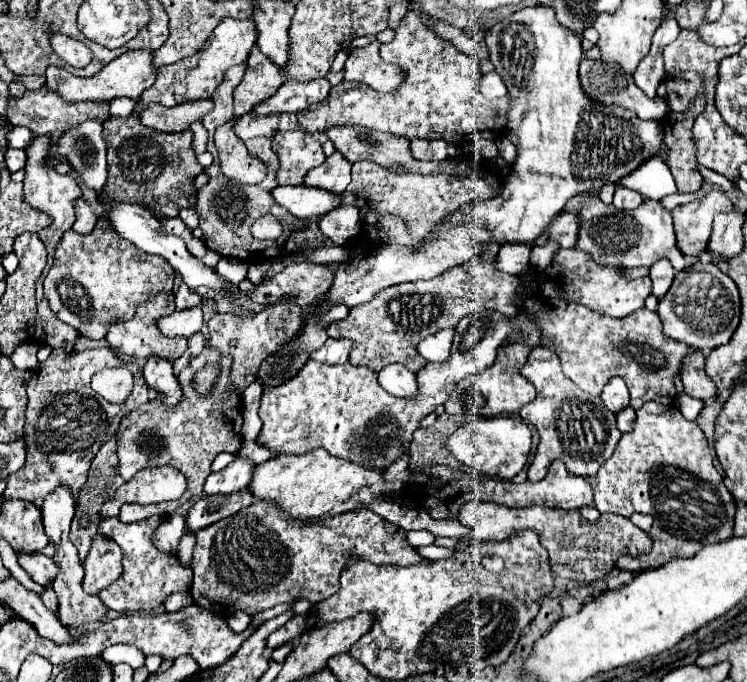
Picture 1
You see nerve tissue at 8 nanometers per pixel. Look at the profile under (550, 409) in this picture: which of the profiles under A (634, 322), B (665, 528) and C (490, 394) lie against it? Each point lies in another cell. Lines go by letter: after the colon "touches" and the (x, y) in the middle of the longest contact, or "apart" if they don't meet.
A: touches (569, 376)
B: touches (608, 458)
C: touches (528, 380)

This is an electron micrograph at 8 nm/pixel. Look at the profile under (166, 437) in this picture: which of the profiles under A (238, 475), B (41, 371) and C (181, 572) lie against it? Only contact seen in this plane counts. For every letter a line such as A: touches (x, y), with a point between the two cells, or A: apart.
A: touches (204, 482)
B: touches (126, 415)
C: touches (139, 520)

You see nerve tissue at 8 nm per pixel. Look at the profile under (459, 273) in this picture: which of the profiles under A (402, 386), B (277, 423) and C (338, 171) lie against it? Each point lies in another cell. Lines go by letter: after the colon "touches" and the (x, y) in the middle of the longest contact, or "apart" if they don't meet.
A: touches (400, 364)
B: touches (481, 310)
C: apart

